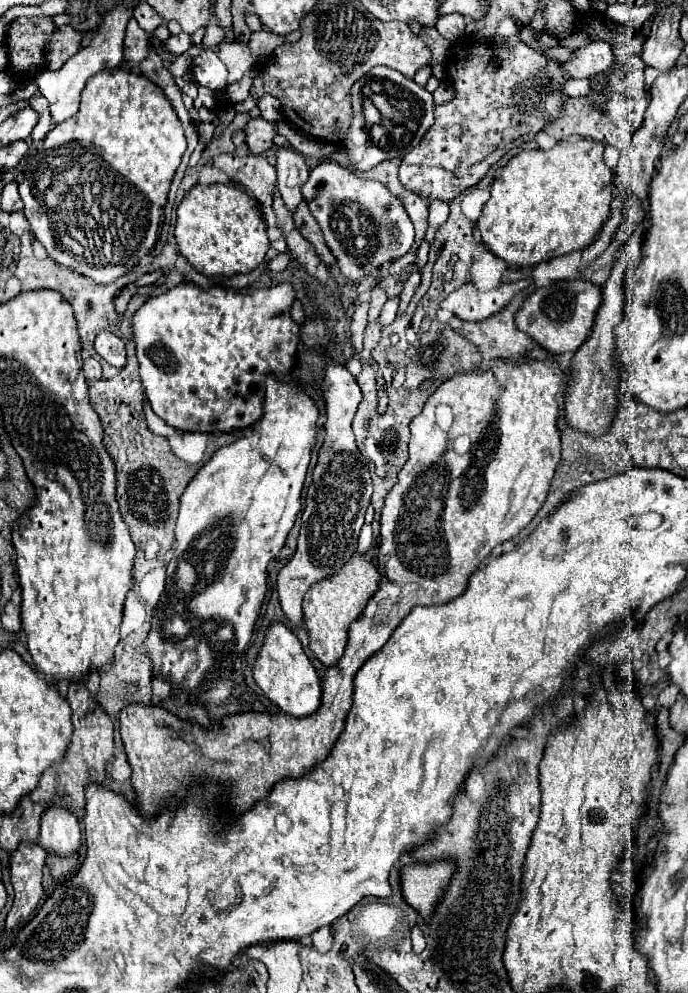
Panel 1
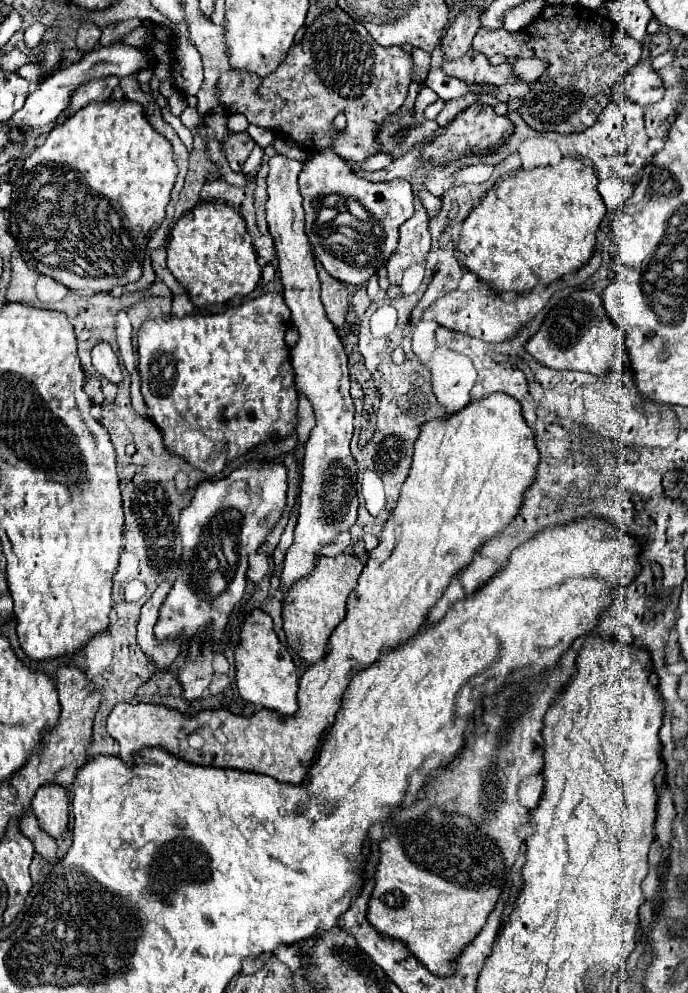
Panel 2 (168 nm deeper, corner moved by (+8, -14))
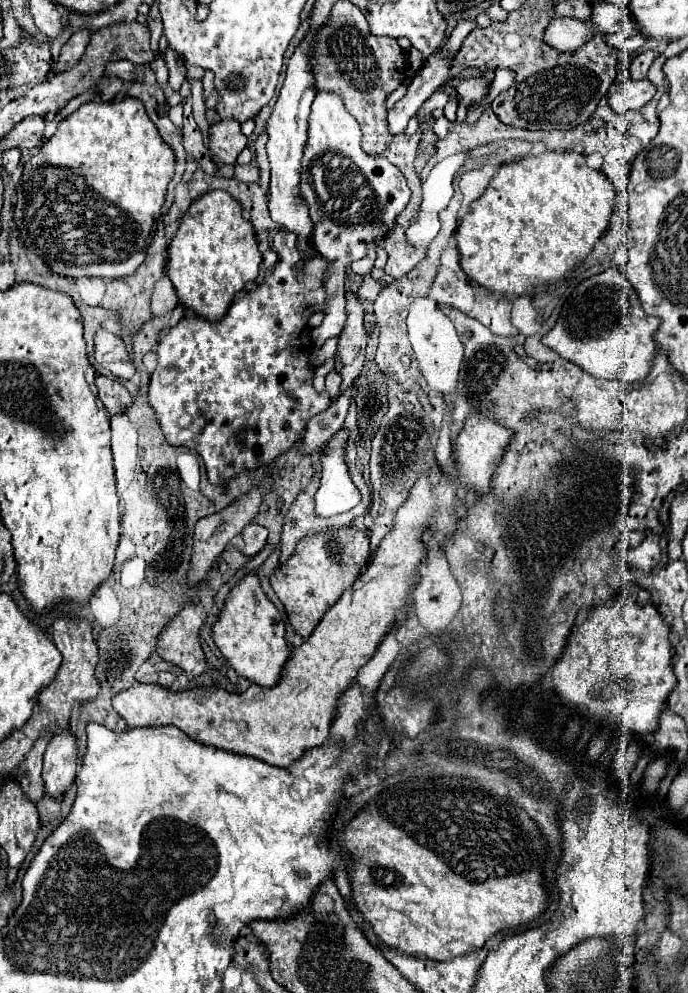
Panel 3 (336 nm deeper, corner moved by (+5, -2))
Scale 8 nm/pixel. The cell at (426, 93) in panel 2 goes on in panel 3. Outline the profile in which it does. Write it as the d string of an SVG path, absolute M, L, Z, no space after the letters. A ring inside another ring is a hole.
M435 92L435 94L421 106L417 118L423 120L425 116L431 116L431 112L433 112L435 108L443 108L445 104L447 104L447 94L445 94L445 92Z

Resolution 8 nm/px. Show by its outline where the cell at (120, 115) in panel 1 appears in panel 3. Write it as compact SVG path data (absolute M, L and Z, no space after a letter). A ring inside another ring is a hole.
M121 98L121 100L111 100L111 102L85 102L81 104L71 116L59 122L57 132L41 146L41 150L23 166L23 178L17 186L17 196L15 196L15 206L13 206L13 220L19 230L19 238L27 250L37 254L51 272L69 276L69 278L79 278L79 276L99 276L99 278L123 278L133 274L145 260L147 256L147 244L151 238L151 230L155 226L155 220L161 216L161 206L165 202L167 194L167 184L173 178L173 168L175 168L175 156L173 150L157 136L157 126L149 120L145 106L137 98Z

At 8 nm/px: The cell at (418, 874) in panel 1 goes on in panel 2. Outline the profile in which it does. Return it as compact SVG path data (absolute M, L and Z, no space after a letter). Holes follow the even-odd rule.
M436 806L428 808L422 818L404 822L402 826L394 828L388 838L382 838L382 840L378 842L378 850L380 850L380 860L378 860L378 866L376 866L374 890L372 890L372 896L370 896L370 902L368 902L368 912L366 912L368 922L374 926L374 930L376 930L378 934L382 934L382 936L386 936L386 938L392 938L392 940L400 940L400 942L408 948L408 952L410 952L418 962L422 962L432 974L436 974L436 976L452 976L452 974L454 974L454 960L462 954L462 950L470 944L470 940L474 940L474 938L478 936L478 932L480 932L482 926L486 924L490 912L494 910L496 902L500 900L502 886L506 886L506 866L504 866L504 858L502 858L500 850L496 848L496 844L494 844L492 838L482 836L482 834L478 832L478 828L470 822L468 816L448 814L448 812L442 812L442 810L436 808Z

